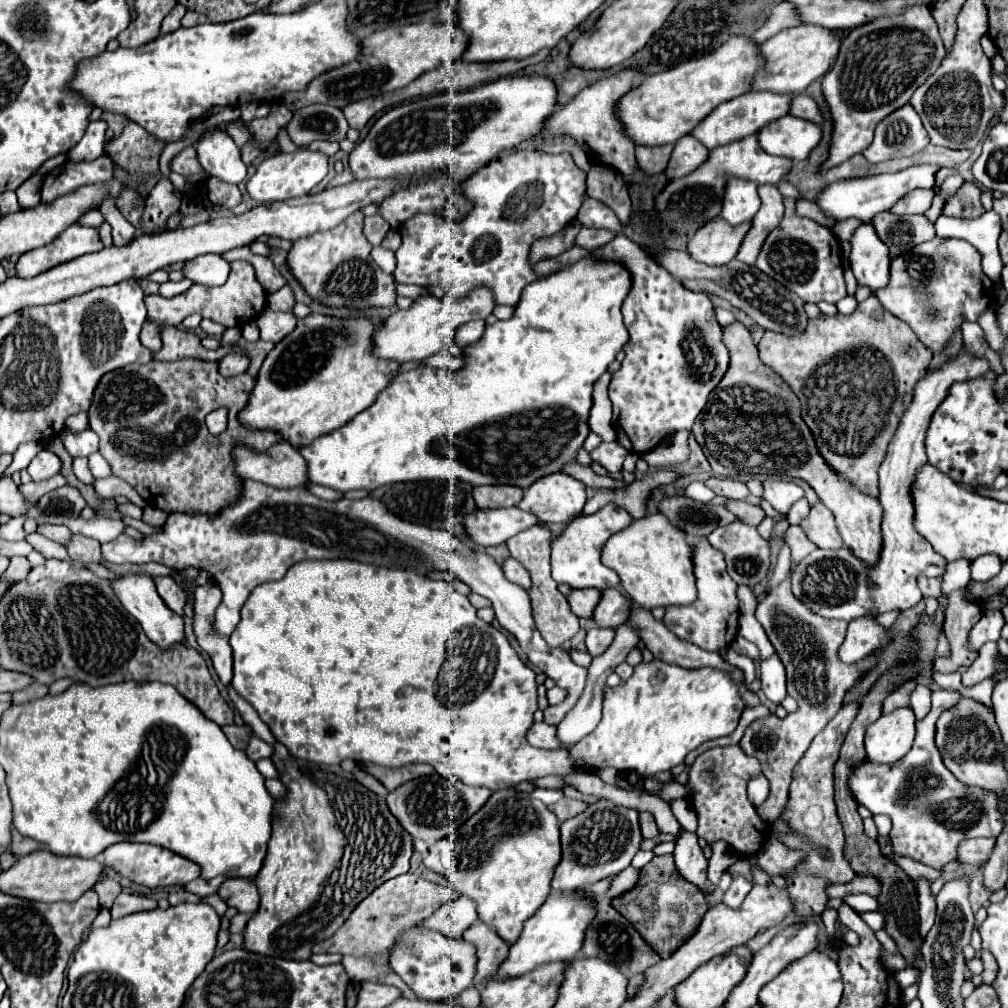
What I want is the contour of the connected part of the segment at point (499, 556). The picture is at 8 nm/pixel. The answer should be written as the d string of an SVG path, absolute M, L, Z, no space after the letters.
M477 545L477 549L479 549L479 551L485 551L485 553L489 553L489 555L493 555L497 563L503 563L503 559L507 559L507 555L509 555L507 545L497 545L497 547L479 547L479 545Z

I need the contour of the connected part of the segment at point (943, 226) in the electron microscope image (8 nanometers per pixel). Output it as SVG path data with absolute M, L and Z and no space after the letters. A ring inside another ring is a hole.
M987 211L975 221L951 219L951 217L941 215L935 221L935 233L937 237L969 241L981 253L983 273L991 281L1001 279L1003 263L1001 263L999 249L997 249L997 239L1001 235L1001 217L995 211Z

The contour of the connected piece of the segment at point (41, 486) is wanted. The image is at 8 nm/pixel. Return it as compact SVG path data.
M57 473L53 479L47 479L47 481L41 481L41 483L31 481L31 483L27 483L27 485L21 485L19 489L21 489L21 493L25 493L25 497L27 497L29 501L37 501L37 499L43 497L45 493L63 487L65 483L67 483L67 479L65 479L61 473Z

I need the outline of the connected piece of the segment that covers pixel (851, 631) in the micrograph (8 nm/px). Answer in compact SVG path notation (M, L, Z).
M861 617L849 623L847 639L839 647L839 657L843 663L855 663L863 657L885 649L891 643L891 635L885 627L875 623L875 617Z

